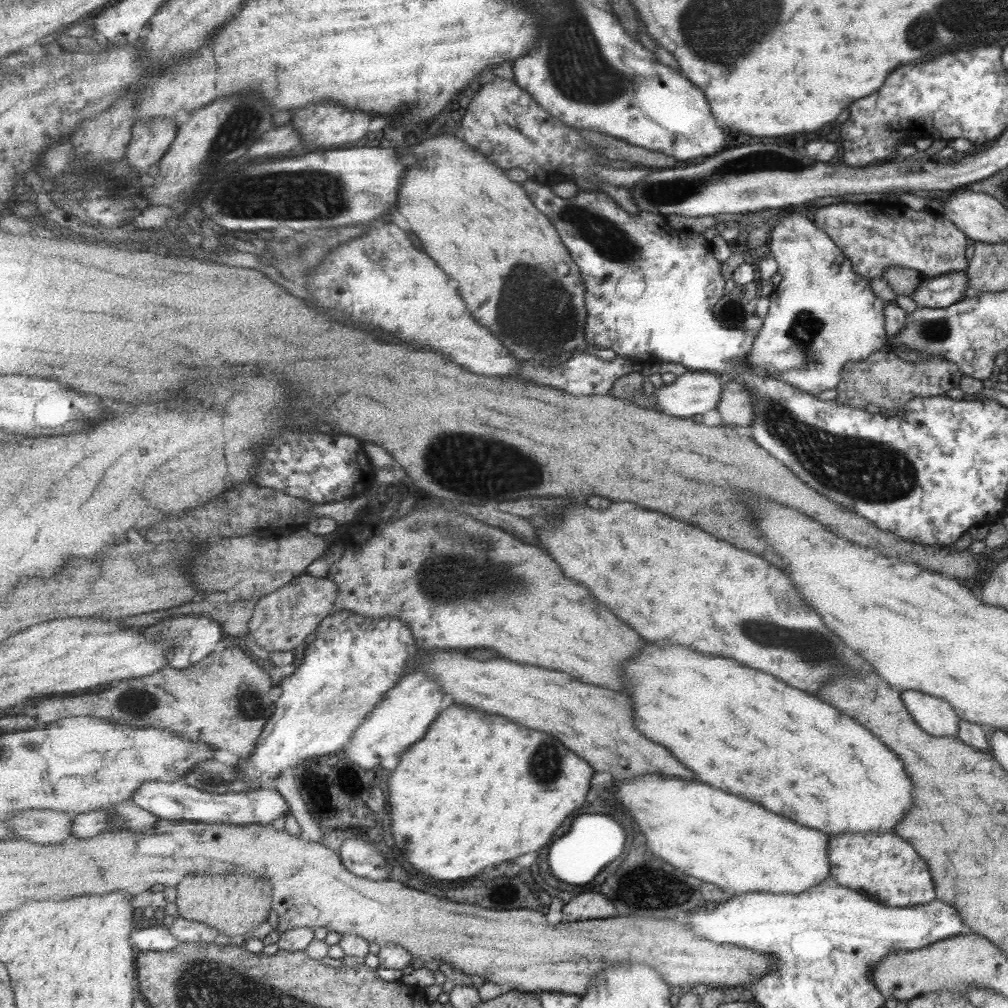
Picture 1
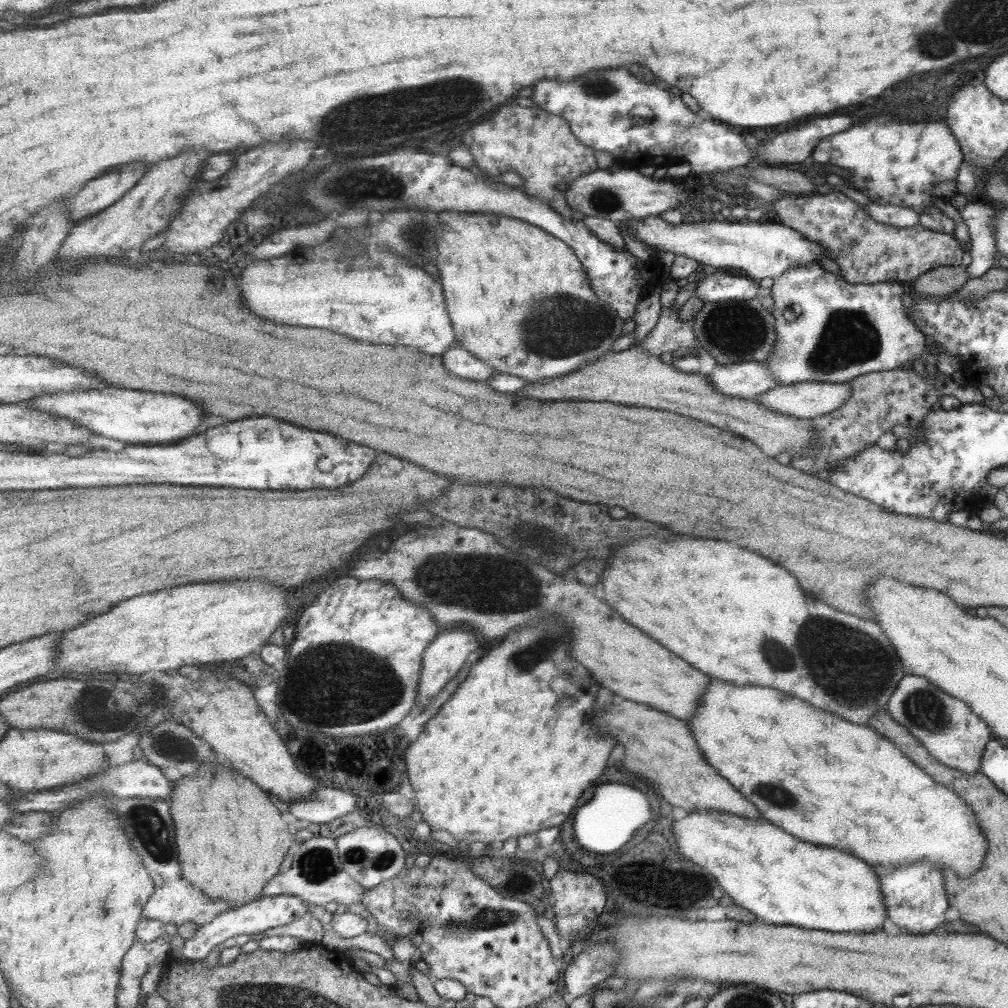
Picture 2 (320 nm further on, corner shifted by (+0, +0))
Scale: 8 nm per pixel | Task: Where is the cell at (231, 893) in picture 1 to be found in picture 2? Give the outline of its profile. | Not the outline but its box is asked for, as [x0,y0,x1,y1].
[170,758,295,908]

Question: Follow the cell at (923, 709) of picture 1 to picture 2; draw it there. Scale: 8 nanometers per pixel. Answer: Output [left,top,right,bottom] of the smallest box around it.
[885,675,993,774]

